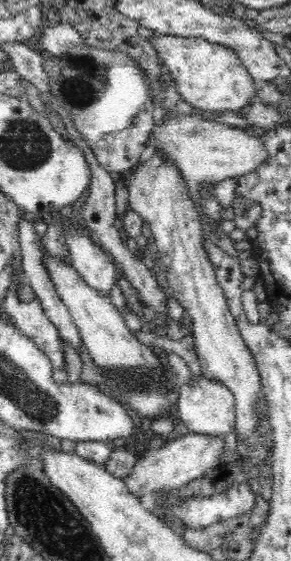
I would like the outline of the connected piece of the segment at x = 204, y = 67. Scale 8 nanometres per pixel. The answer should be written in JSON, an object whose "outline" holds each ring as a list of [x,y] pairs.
{"outline":[[[154,34],[149,38],[158,58],[175,82],[183,101],[199,110],[237,112],[249,106],[258,95],[254,79],[235,50],[202,37]]]}

